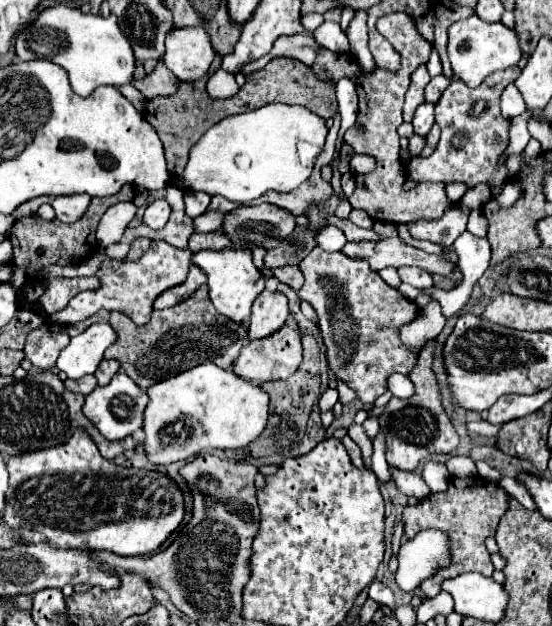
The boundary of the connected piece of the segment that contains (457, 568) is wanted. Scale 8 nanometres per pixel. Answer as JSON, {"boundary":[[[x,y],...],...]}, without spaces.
{"boundary":[[[473,476],[473,478],[451,478],[449,488],[445,492],[429,494],[417,506],[407,506],[403,510],[407,538],[413,538],[419,530],[425,528],[443,530],[449,534],[451,566],[447,570],[439,570],[421,583],[420,589],[425,598],[435,598],[441,592],[441,582],[445,578],[459,576],[465,572],[481,572],[483,576],[493,574],[495,568],[485,548],[485,538],[495,534],[499,518],[507,512],[507,508],[509,508],[509,494],[503,488],[499,488],[499,484]]]}

